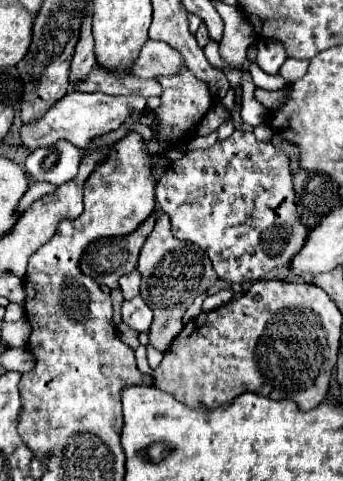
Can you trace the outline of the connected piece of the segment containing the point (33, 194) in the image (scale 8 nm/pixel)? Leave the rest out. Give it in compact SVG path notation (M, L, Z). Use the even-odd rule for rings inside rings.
M33 183L33 185L27 189L27 193L23 195L17 213L21 215L21 213L23 213L23 211L33 203L33 201L37 201L41 195L45 195L45 193L53 193L53 191L55 191L53 185L47 185L47 183Z

